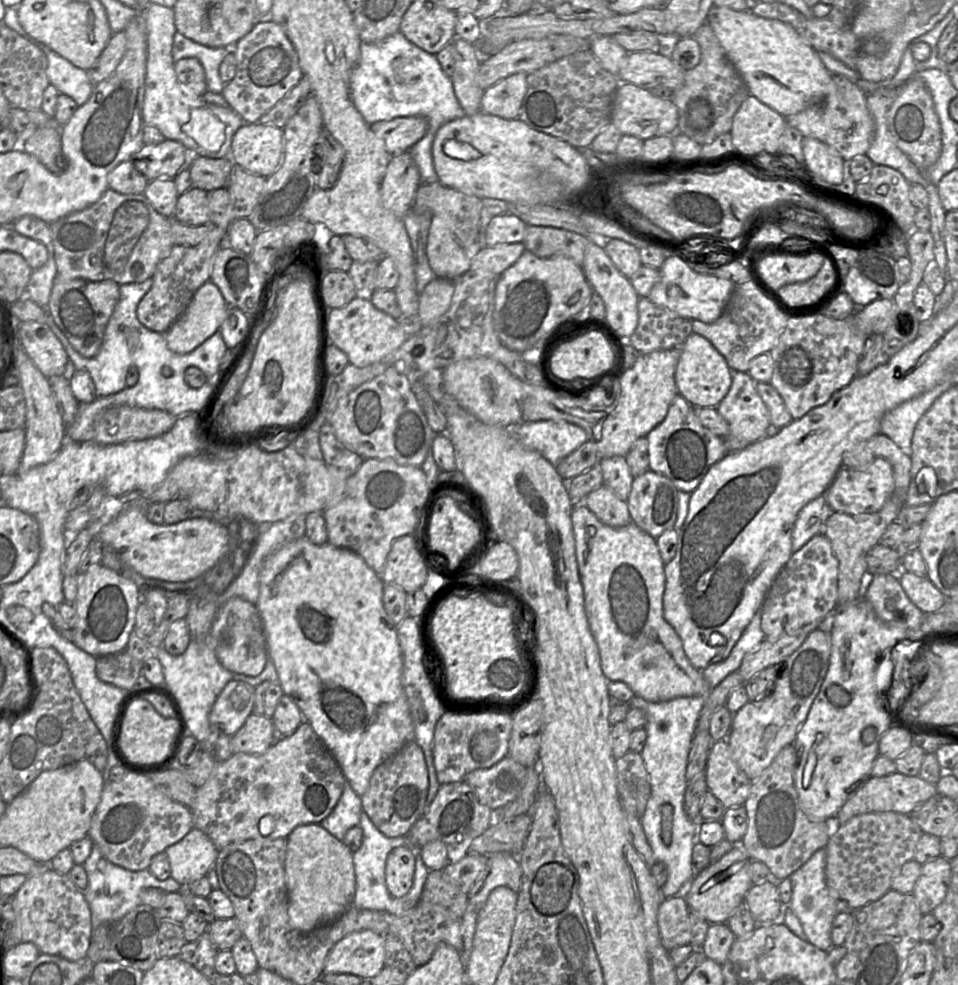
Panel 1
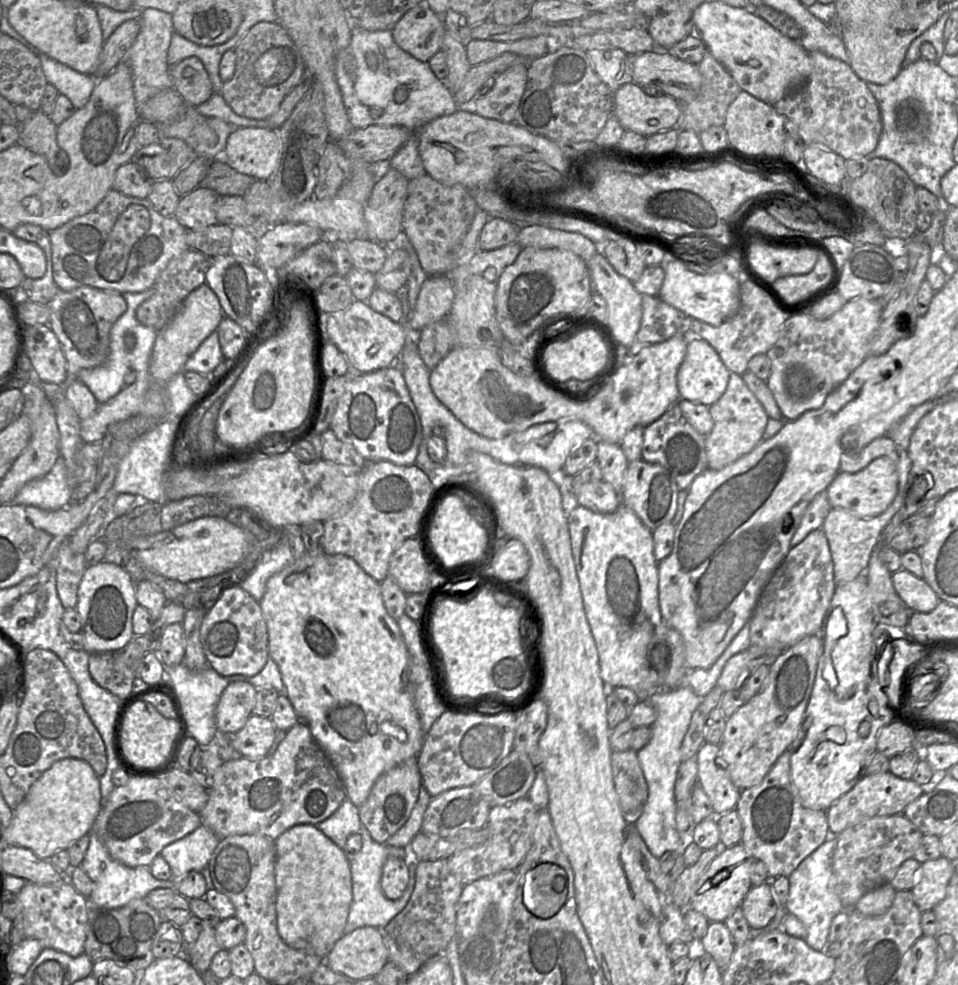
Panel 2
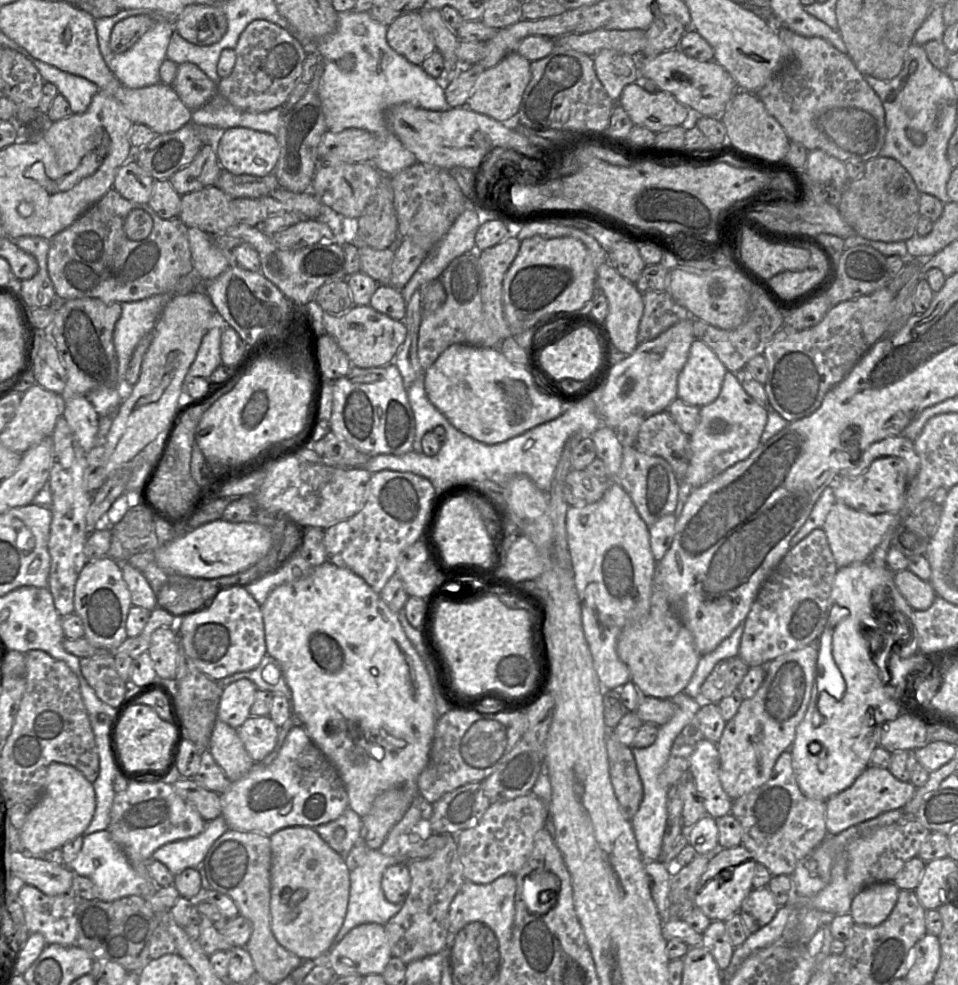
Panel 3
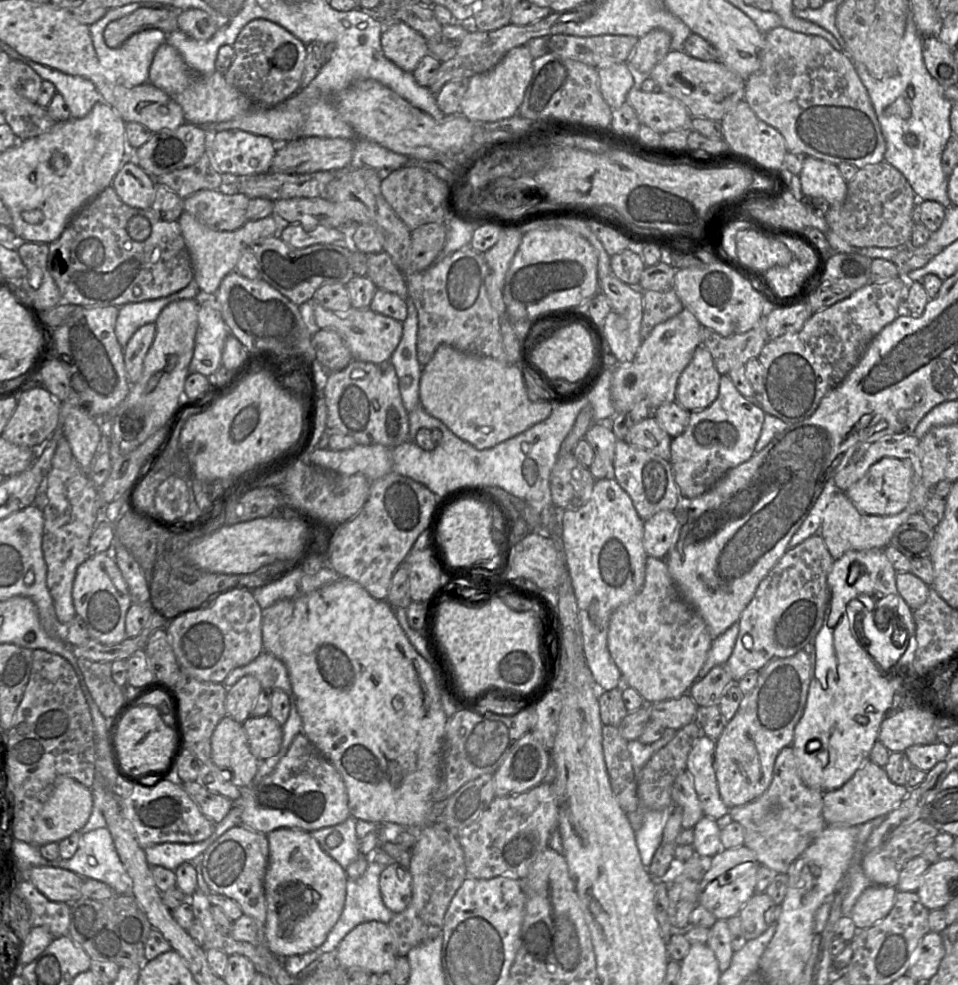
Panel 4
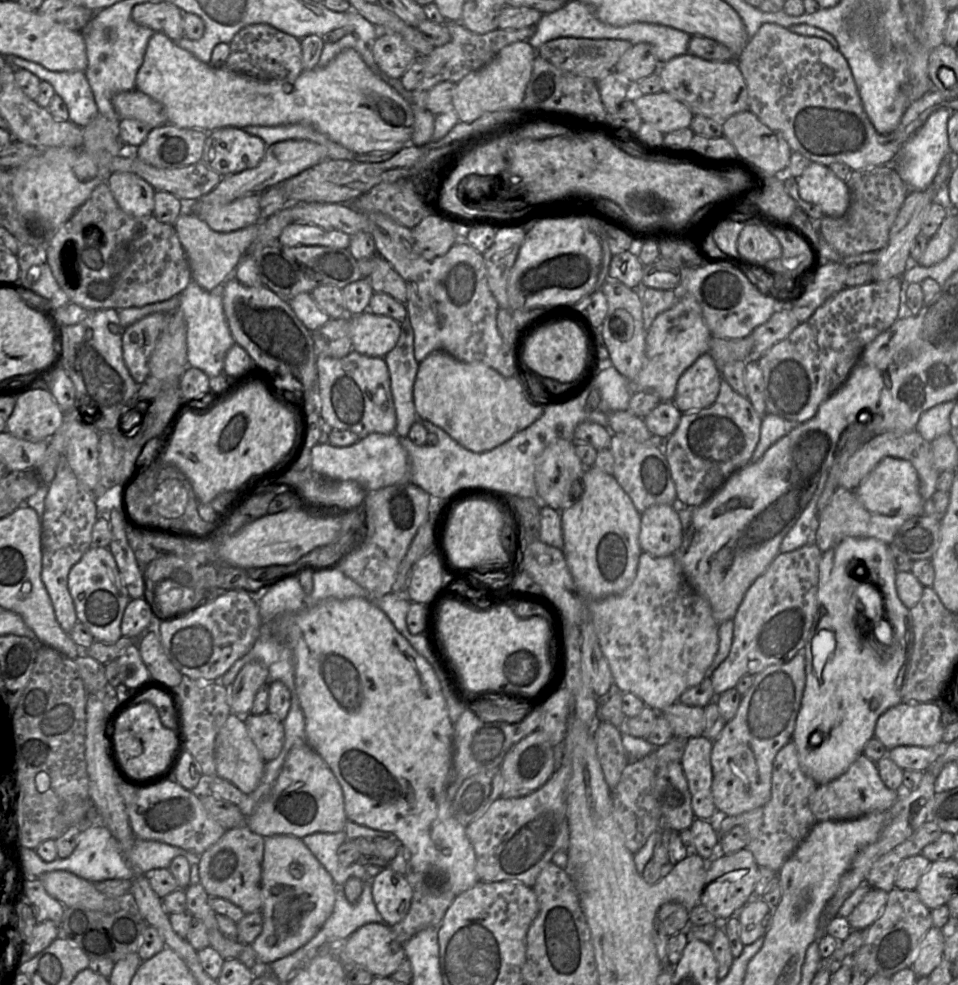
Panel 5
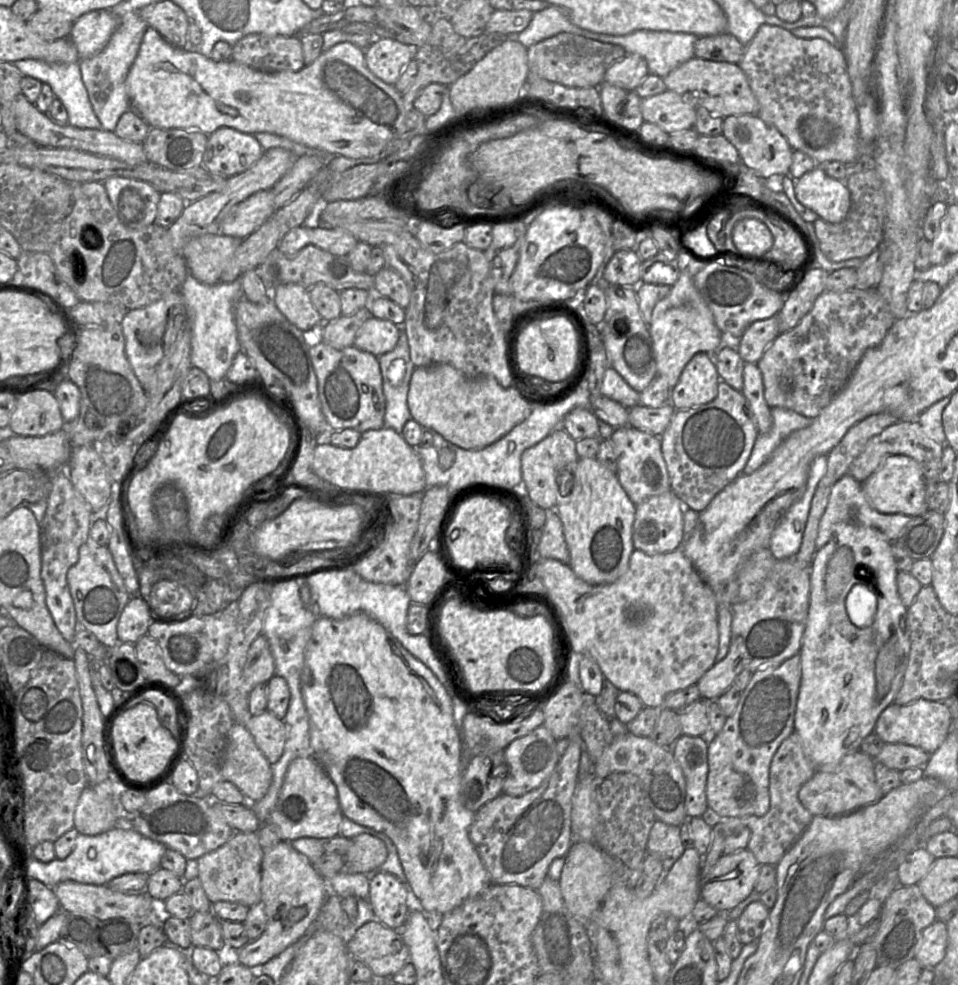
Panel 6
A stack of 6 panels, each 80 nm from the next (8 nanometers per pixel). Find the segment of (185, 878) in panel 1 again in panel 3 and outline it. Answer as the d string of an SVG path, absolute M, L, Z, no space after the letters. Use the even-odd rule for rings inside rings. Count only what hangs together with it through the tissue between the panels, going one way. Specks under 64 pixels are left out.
M220 815L208 821L197 836L162 845L154 851L152 859L163 863L174 876L187 868L197 868L203 864L213 843L228 829L225 819Z

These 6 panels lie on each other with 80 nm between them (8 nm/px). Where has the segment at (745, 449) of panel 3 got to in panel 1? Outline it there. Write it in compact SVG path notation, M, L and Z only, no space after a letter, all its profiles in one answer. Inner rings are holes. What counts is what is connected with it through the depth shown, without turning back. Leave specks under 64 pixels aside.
M732 371L732 385L724 399L716 407L718 413L729 425L725 441L728 452L746 448L763 438L771 425L769 411L756 389L756 381L747 372Z

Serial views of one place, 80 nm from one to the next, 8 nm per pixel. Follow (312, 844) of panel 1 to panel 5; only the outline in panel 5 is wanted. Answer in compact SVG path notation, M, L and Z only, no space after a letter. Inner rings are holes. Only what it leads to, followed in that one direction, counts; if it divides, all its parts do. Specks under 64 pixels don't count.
M290 835L265 837L261 873L263 929L251 944L259 959L271 964L308 943L334 909L336 886L302 839Z

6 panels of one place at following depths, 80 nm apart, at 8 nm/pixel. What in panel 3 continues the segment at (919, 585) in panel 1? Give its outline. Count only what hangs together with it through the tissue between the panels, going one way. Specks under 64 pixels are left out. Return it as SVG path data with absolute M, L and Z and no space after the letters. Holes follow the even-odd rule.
M908 569L894 573L894 583L913 610L930 608L937 596L929 581L920 579Z

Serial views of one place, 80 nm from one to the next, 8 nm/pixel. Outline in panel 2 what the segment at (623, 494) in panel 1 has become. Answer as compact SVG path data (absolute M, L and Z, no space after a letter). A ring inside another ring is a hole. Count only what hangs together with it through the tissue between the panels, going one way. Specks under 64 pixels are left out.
M598 440L596 461L600 464L603 480L610 483L619 493L624 486L624 474L629 461L620 444Z

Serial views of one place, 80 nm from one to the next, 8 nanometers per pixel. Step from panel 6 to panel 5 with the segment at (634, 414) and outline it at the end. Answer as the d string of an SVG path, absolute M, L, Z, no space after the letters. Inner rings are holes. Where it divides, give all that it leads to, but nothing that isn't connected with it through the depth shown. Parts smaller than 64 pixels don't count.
M661 401L643 420L656 439L665 440L678 427L682 414L673 401Z

